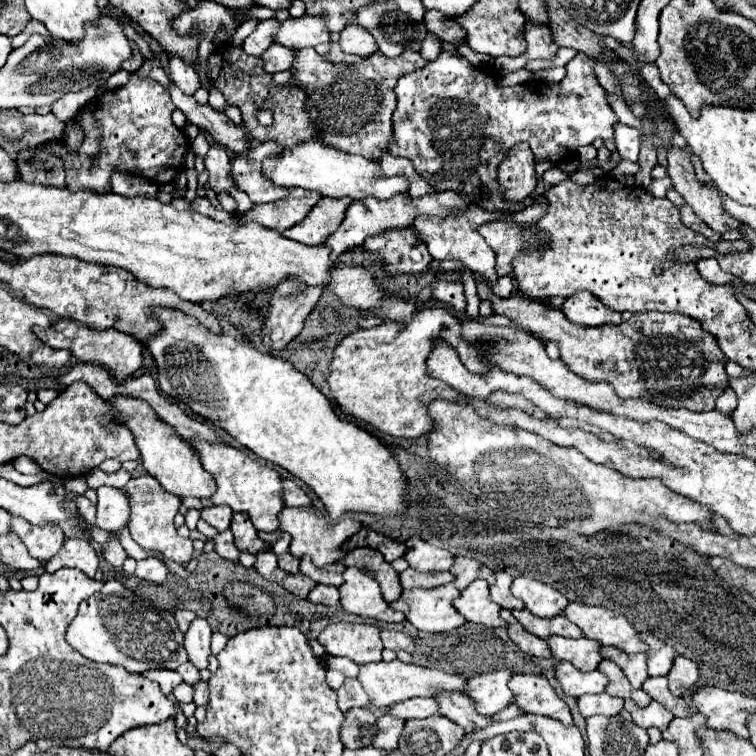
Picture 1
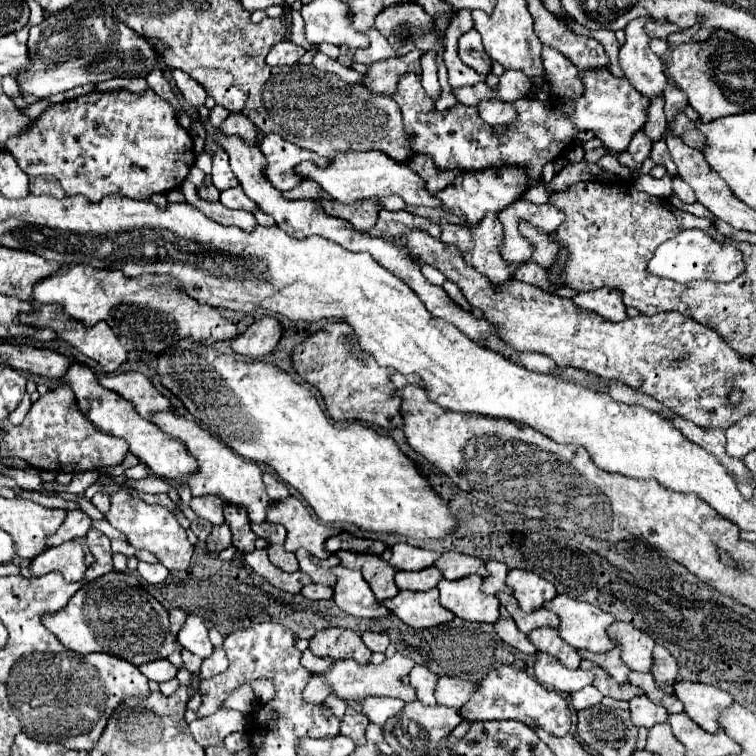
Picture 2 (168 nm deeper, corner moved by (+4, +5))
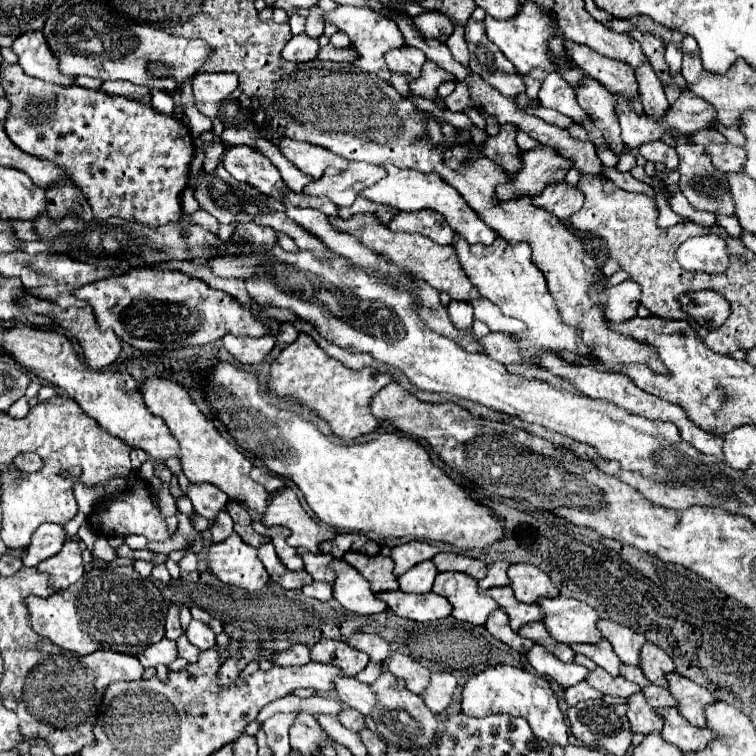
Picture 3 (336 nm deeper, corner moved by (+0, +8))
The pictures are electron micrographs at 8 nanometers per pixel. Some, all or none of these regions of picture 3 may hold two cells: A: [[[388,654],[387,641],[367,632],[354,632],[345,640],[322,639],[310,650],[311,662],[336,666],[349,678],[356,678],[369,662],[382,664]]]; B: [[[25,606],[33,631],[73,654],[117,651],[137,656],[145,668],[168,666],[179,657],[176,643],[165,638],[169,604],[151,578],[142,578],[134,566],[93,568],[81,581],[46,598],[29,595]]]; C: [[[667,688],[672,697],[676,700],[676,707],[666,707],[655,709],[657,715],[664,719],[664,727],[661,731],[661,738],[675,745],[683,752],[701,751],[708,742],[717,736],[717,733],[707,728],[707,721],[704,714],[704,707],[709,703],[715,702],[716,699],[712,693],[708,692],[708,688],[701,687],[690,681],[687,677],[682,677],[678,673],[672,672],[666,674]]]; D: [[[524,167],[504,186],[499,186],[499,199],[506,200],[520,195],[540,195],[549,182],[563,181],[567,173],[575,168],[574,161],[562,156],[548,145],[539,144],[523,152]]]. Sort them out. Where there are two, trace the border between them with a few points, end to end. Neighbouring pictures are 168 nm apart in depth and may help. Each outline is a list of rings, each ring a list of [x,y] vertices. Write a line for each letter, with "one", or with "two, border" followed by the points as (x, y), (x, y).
A: two, border (345, 640), (348, 645), (364, 652), (370, 661)
B: two, border (164, 638), (146, 646), (138, 656)
C: two, border (676, 707), (676, 710), (694, 726), (706, 728)
D: one

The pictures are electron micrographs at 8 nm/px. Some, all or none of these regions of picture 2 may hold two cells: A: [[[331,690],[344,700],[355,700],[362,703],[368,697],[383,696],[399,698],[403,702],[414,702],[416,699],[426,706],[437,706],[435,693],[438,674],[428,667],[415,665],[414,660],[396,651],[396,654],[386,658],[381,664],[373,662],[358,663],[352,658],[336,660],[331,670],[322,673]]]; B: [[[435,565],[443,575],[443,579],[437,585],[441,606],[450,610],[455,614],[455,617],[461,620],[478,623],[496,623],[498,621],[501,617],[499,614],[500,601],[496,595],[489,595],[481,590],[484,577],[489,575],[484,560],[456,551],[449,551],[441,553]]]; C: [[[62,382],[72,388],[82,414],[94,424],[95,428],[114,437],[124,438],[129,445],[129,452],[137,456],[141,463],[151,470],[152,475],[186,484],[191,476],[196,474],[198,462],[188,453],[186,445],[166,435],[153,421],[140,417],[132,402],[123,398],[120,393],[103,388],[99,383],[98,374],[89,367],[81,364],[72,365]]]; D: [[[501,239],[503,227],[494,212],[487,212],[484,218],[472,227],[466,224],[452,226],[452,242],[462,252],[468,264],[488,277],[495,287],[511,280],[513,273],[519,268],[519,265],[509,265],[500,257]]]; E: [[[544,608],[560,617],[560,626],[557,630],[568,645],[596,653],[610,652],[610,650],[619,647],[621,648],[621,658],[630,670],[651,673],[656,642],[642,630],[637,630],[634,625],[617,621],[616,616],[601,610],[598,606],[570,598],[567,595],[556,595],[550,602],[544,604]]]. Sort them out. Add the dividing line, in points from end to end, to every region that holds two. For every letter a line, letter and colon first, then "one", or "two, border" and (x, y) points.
A: two, border (414, 664), (409, 671), (408, 679), (416, 692), (417, 698)
B: two, border (443, 579), (459, 579), (470, 574), (477, 574), (482, 579)
C: one
D: one
E: two, border (617, 621), (607, 630), (618, 642), (619, 646)

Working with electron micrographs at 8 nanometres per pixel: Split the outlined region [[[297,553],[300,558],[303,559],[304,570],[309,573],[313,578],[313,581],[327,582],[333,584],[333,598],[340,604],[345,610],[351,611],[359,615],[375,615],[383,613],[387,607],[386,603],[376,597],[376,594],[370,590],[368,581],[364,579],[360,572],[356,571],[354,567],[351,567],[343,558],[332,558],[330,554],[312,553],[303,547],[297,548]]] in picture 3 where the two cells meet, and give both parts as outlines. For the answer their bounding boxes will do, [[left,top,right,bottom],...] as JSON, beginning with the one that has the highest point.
[[297,547,336,583],[329,558,387,615]]

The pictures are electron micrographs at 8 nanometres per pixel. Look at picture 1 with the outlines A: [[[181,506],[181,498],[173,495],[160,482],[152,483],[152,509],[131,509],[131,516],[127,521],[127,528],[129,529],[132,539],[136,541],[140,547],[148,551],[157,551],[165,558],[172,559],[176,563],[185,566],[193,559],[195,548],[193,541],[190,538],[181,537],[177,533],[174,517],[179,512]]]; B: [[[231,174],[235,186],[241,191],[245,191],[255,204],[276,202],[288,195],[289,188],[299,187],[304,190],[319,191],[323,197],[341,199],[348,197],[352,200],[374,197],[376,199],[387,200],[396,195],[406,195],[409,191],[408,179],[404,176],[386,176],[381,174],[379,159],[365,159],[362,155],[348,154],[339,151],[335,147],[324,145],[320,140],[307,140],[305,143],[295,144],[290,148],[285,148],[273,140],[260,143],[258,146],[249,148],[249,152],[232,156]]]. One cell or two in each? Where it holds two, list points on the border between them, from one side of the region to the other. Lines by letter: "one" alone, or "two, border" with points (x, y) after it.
A: one
B: two, border (285, 148), (279, 155), (270, 156), (262, 163), (262, 172), (276, 185), (288, 188)

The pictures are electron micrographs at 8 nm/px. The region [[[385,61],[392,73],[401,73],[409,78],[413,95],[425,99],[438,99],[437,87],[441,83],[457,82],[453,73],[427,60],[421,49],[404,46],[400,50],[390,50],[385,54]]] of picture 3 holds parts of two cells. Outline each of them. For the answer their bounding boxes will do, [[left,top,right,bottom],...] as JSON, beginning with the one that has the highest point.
[[385,46,427,80],[409,60,457,99]]

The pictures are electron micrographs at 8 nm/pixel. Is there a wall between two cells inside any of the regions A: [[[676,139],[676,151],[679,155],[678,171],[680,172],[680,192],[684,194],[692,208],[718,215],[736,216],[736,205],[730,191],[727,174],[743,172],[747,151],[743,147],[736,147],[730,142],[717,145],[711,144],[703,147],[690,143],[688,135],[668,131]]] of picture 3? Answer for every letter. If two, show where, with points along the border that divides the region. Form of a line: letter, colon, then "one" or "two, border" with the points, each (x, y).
A: two, border (705, 148), (704, 150), (711, 159), (711, 162), (726, 174)

